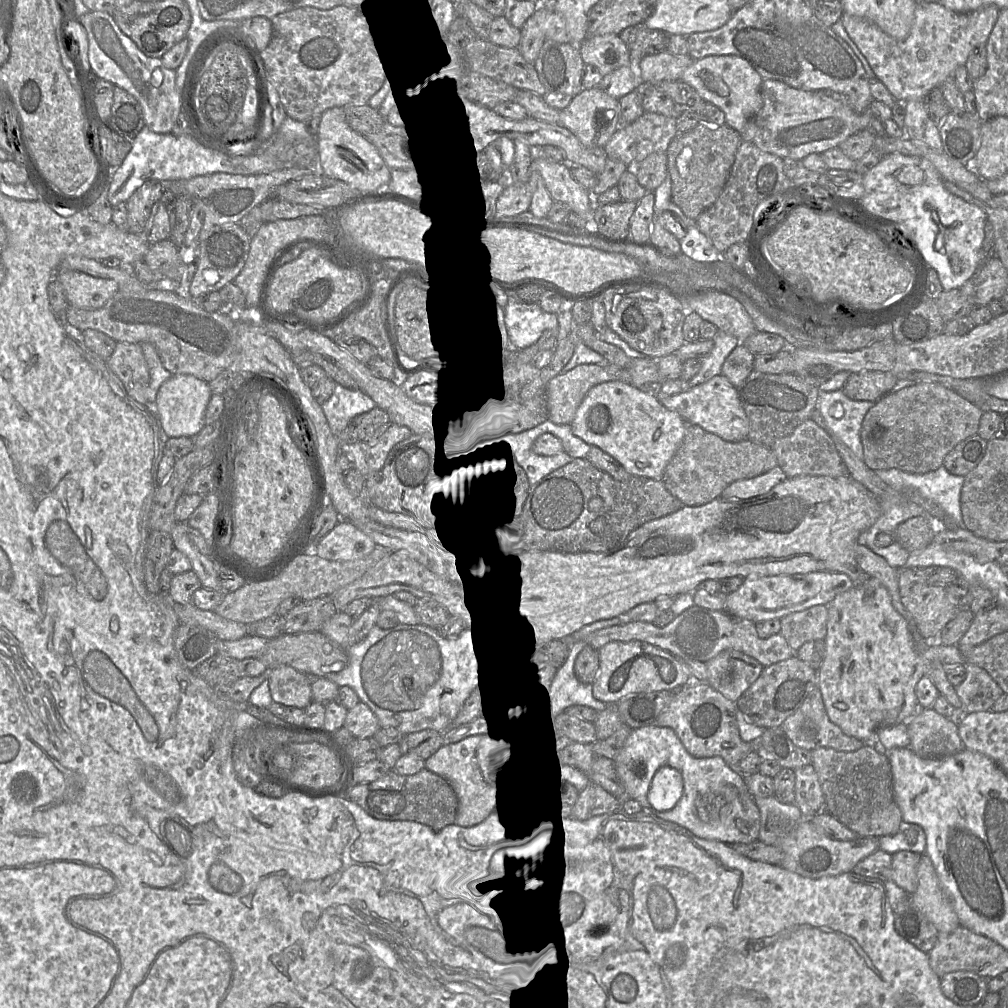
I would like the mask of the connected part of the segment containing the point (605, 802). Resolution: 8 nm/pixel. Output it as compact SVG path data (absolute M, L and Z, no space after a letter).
M590 782L579 793L579 798L574 807L574 817L578 819L589 818L606 813L614 813L620 808L620 801L602 788Z

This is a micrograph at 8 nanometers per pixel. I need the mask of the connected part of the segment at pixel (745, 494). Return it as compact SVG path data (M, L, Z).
M778 465L753 478L738 480L727 486L720 497L729 499L749 499L768 493L786 479L784 471Z

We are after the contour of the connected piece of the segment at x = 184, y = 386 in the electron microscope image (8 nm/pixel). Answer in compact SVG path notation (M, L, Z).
M172 375L159 388L154 404L155 415L165 435L195 437L203 429L204 415L212 396L208 382L192 375Z

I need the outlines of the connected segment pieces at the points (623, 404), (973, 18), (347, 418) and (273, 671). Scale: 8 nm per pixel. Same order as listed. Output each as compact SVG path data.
M609 381L589 390L571 428L575 436L612 456L632 476L661 480L683 441L686 422L661 404L653 392L629 383Z
M937 3L921 4L915 10L910 33L904 39L893 38L874 23L847 13L843 13L840 20L876 77L898 102L905 102L923 100L933 88L940 88L948 78L954 78L955 70L966 64L971 51L976 46L986 45L999 12L996 5L962 13Z
M336 384L331 397L321 406L332 433L337 436L354 417L372 410L377 404L357 388Z
M278 665L278 666L269 668L267 672L267 681L269 684L270 694L273 701L281 705L305 709L311 702L313 702L311 678L318 678L318 677L309 677L306 674L288 665Z

